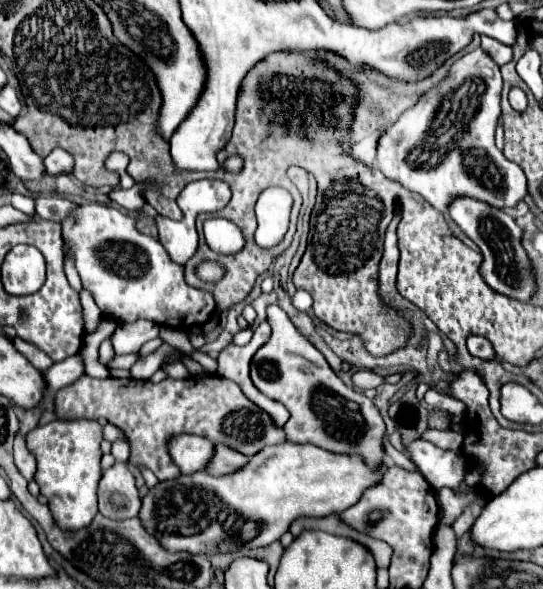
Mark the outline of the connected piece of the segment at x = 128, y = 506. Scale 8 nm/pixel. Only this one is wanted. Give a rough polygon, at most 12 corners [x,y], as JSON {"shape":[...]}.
{"shape":[[114,463],[98,485],[108,519],[138,515],[140,497],[126,463]]}

